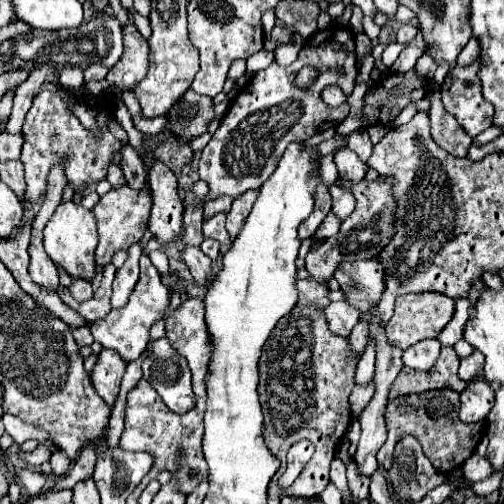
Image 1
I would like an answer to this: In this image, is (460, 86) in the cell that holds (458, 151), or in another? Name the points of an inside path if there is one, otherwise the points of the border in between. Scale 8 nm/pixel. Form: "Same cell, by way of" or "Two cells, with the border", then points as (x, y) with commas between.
Two cells, with the border (439, 89), (443, 107), (451, 115), (455, 116), (459, 125), (473, 138)

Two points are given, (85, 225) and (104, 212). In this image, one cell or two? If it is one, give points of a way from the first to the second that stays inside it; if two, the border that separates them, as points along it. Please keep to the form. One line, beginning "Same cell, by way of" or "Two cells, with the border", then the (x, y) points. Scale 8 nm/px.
Two cells, with the border (93, 210), (93, 213), (95, 214), (96, 226), (99, 236), (98, 245), (96, 251), (94, 252), (96, 265)

